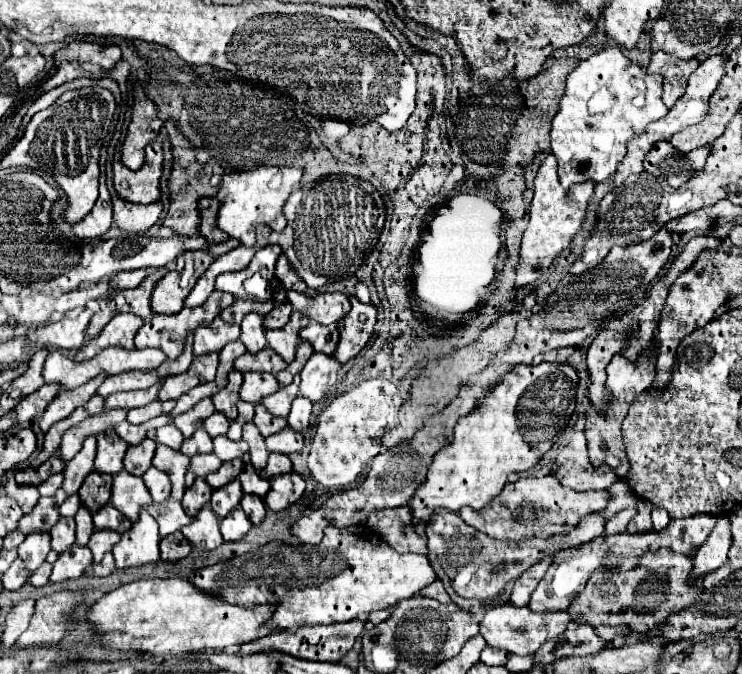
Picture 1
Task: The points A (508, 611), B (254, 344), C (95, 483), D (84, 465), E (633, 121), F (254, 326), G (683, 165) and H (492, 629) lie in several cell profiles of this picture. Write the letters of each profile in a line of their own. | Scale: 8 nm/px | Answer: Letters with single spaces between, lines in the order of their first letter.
A H
B F
C
D
E
G

